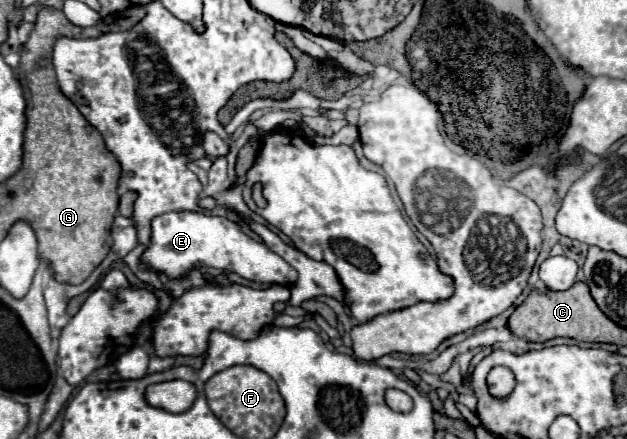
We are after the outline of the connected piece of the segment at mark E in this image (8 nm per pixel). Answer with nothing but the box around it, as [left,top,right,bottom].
[144,212,296,286]

